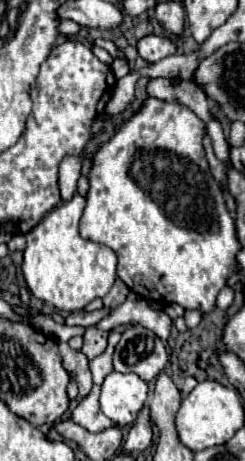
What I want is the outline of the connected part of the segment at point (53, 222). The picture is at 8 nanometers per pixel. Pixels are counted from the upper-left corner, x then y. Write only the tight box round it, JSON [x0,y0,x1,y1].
[21,193,117,311]

